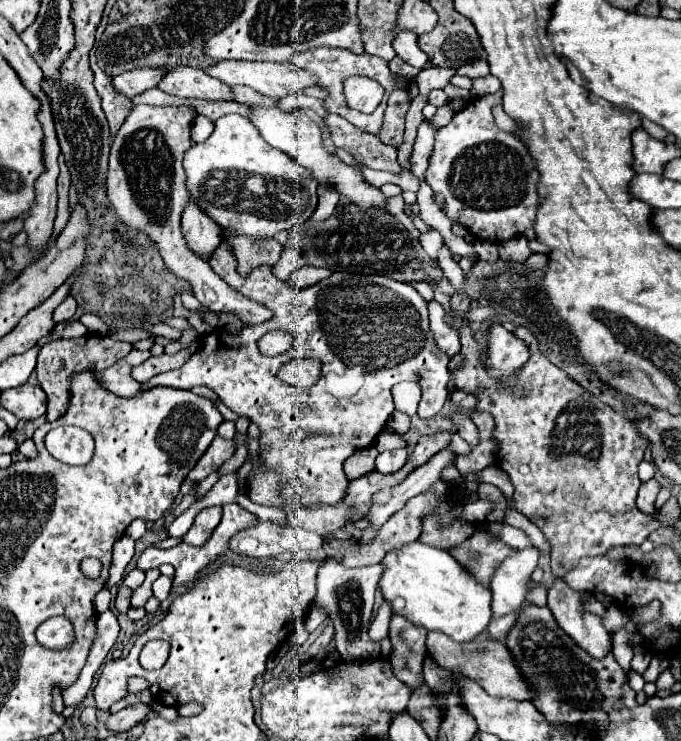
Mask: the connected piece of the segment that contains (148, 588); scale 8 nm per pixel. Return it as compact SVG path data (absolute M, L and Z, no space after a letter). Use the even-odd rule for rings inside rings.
M145 572L143 584L132 593L131 605L133 607L144 607L146 602L153 596L152 584L159 575L160 572Z

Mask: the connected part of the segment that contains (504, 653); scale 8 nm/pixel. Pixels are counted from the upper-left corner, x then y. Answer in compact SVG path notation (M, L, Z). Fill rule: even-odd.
M428 632L426 648L428 648L428 656L434 658L434 662L440 668L446 668L454 674L464 674L470 680L480 682L480 686L490 696L530 700L530 688L526 688L526 684L522 684L522 676L518 676L518 668L514 668L508 648L502 642L486 636L486 632L482 632L478 638L474 638L470 642L462 642L462 644L452 640L450 636L442 636L442 632Z

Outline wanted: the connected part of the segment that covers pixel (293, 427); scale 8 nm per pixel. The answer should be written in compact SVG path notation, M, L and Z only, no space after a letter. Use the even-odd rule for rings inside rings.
M224 238L216 252L210 258L210 266L214 272L230 284L234 290L238 290L242 296L260 302L262 306L272 310L272 318L262 324L244 324L238 332L228 332L224 328L216 328L214 332L206 334L202 340L202 348L198 348L188 362L170 372L156 374L152 380L142 384L142 390L148 390L152 386L170 386L180 390L190 390L192 386L208 386L212 388L220 400L234 410L240 416L250 418L260 428L260 454L258 454L258 472L274 470L284 474L286 486L282 488L282 500L294 500L294 506L310 508L314 504L338 504L344 498L344 492L348 488L348 480L344 476L342 464L348 456L352 456L360 448L368 448L374 444L376 436L384 430L390 414L394 412L392 404L392 386L398 380L416 380L422 388L422 400L418 406L420 418L432 418L436 416L448 398L448 354L442 352L436 342L434 334L428 326L428 302L410 286L398 280L392 280L388 276L378 274L350 274L350 272L334 272L330 278L320 280L314 286L308 286L304 290L292 290L288 282L276 278L272 274L272 266L258 266L252 268L248 276L242 276L238 272L238 260L234 254L234 246ZM270 328L286 328L294 334L292 346L280 354L280 356L262 356L258 352L258 338L268 332ZM290 358L318 358L322 362L322 376L336 374L346 376L348 384L346 390L340 390L338 396L324 390L324 380L310 390L298 390L296 386L282 384L276 378L278 368L290 360ZM304 430L308 436L302 440L302 448L286 448L286 442L292 432Z

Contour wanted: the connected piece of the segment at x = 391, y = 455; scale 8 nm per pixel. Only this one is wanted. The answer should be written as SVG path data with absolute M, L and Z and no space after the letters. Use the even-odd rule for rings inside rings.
M402 448L380 452L378 458L376 458L376 470L382 472L382 474L392 474L398 468L402 468L402 464L406 462L406 456L408 456L408 452L402 450Z

